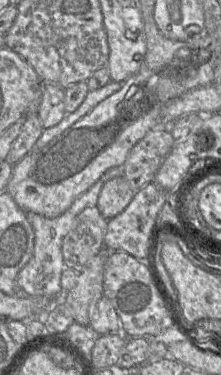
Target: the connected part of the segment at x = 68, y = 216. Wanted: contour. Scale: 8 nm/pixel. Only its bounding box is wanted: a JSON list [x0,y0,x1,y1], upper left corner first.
[16,166,124,298]

